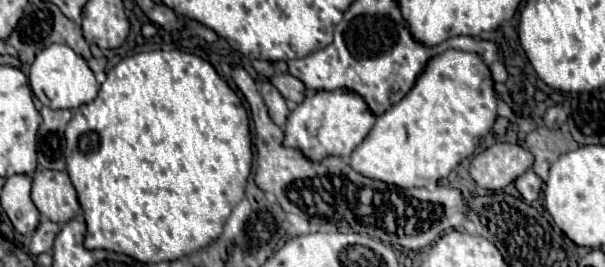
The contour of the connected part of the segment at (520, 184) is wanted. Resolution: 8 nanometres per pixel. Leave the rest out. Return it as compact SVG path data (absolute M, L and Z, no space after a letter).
M531 168L515 180L515 188L521 192L521 196L523 196L523 200L525 200L527 204L531 204L533 200L539 198L541 186L543 186L543 180L541 180Z

